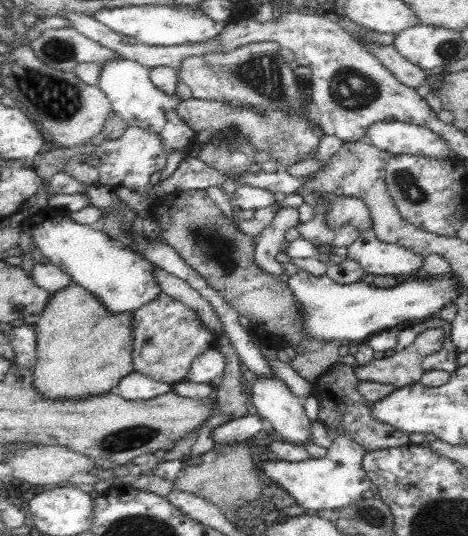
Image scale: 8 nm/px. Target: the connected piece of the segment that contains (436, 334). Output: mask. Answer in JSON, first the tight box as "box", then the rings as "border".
{"box":[354,328,446,388],"border":[[[442,328],[425,329],[408,347],[392,356],[374,358],[366,365],[355,366],[354,373],[359,381],[385,383],[396,388],[416,383],[425,372],[424,359],[440,351],[444,339],[446,333]]]}

